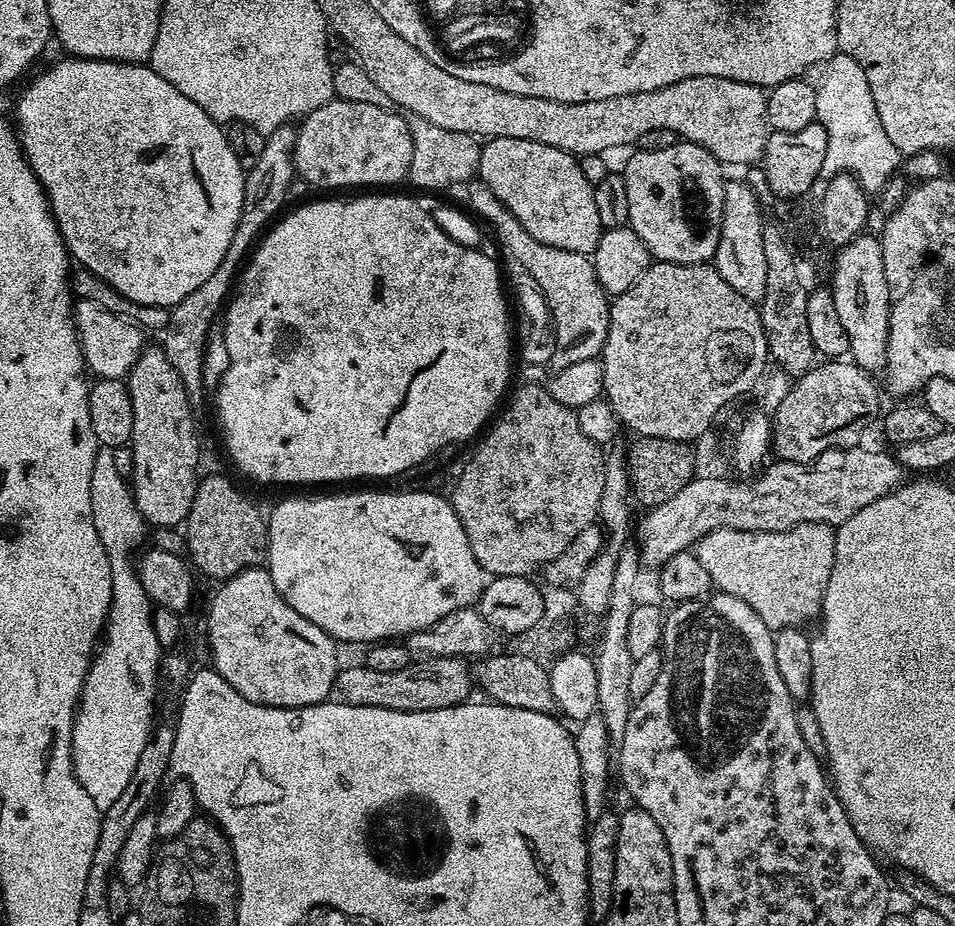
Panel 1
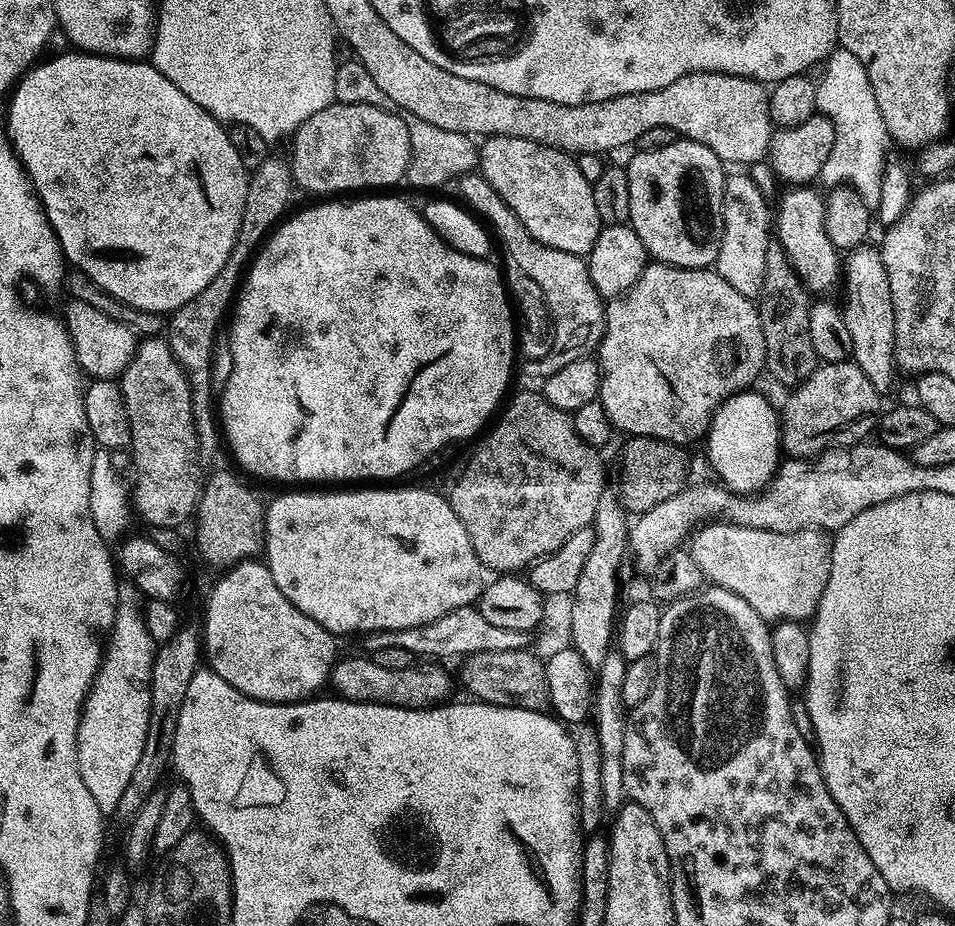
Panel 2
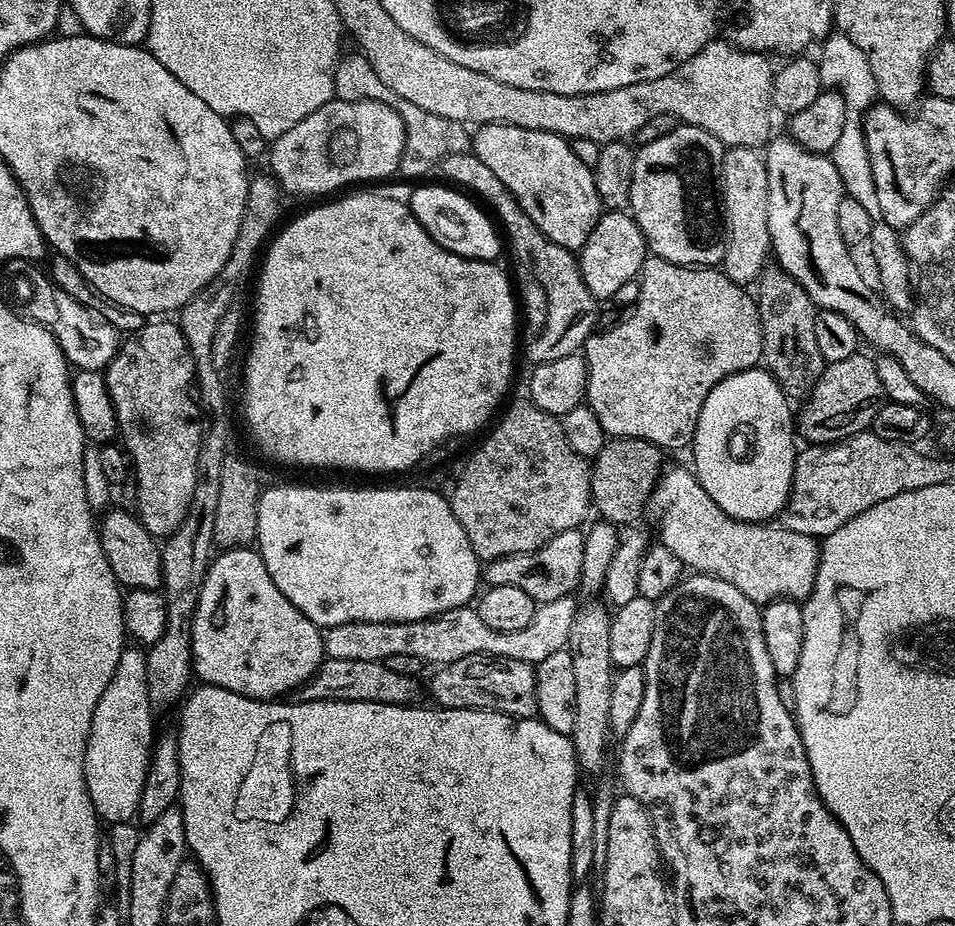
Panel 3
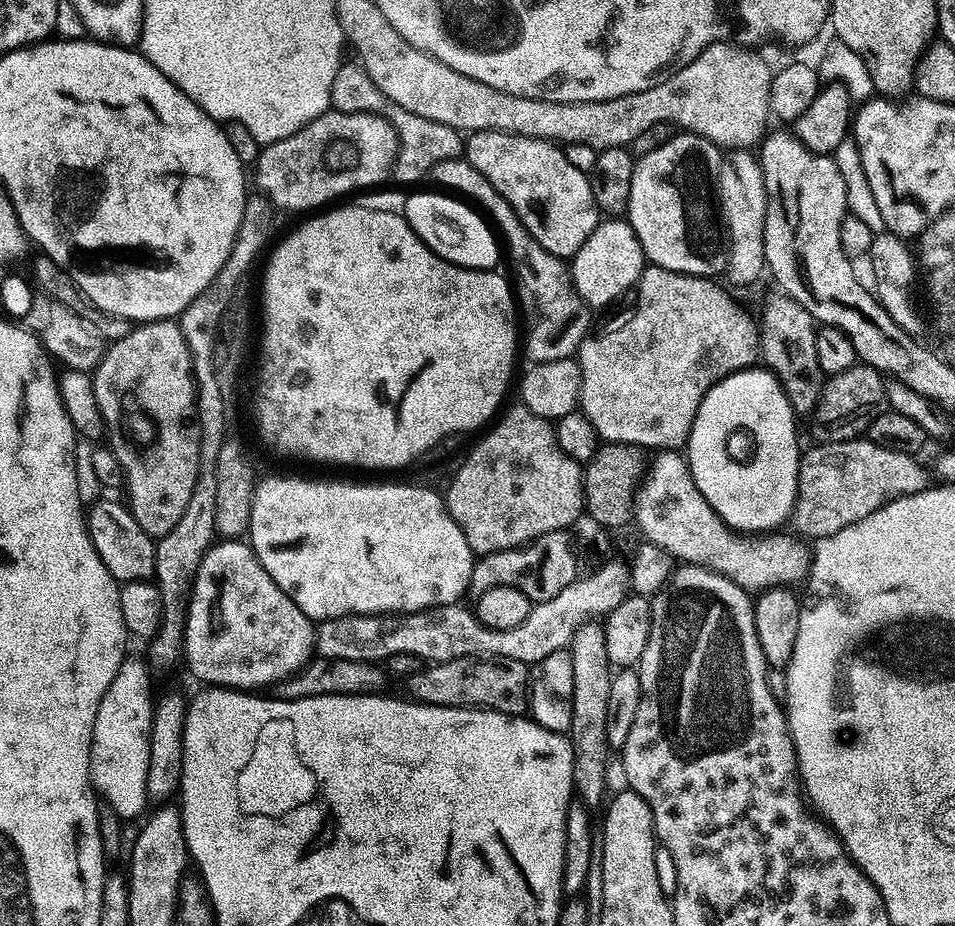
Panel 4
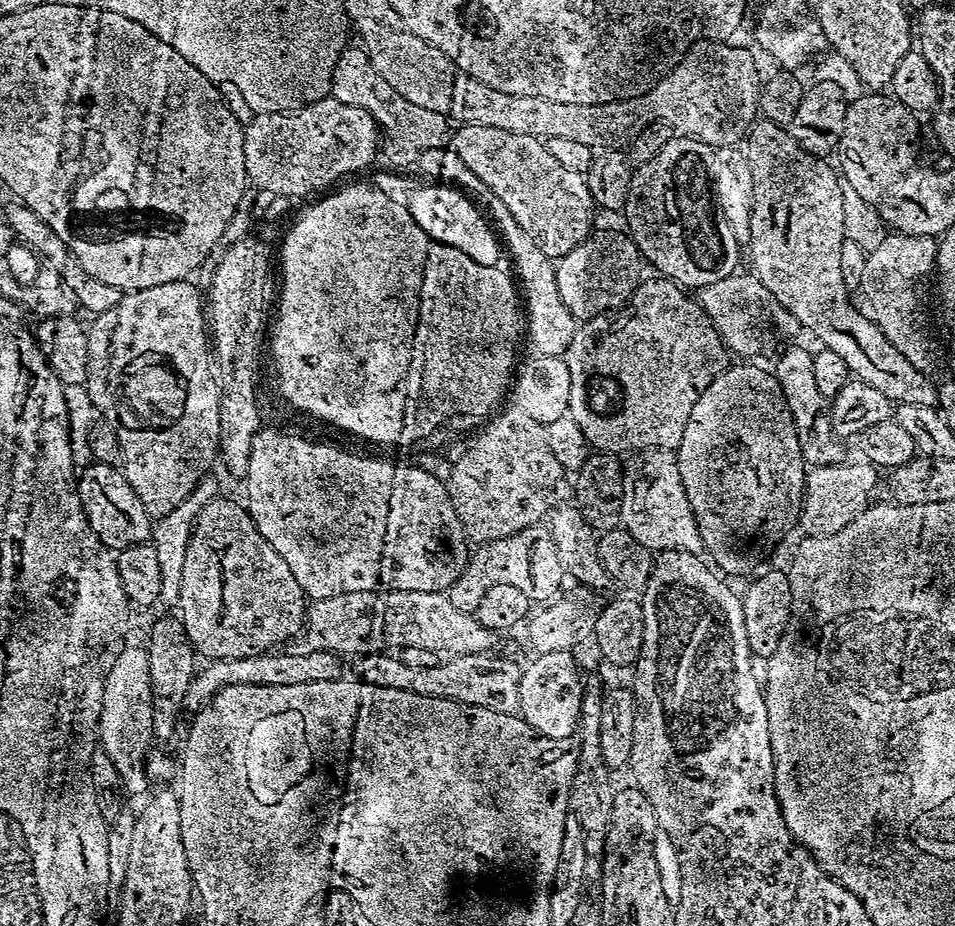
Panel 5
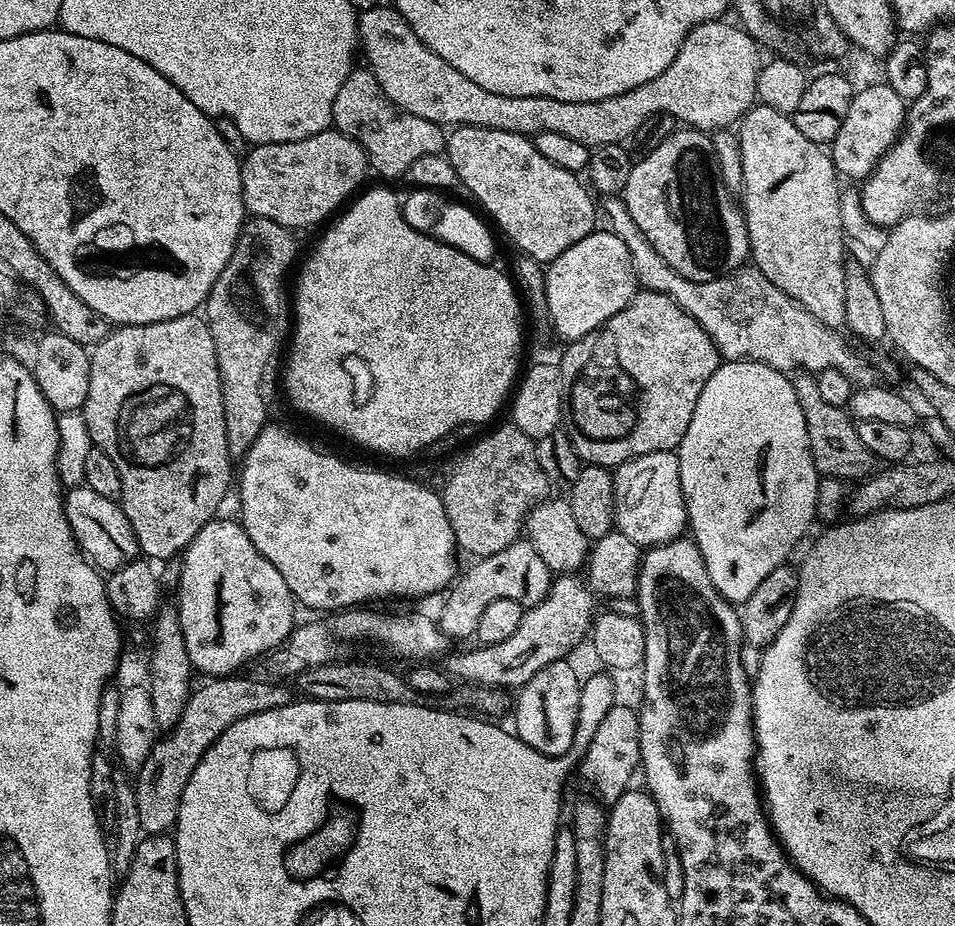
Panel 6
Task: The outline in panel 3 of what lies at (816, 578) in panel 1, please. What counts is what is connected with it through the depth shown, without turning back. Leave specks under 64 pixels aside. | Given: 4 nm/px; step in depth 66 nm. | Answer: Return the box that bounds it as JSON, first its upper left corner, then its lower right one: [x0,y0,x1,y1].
[646,467,820,606]

